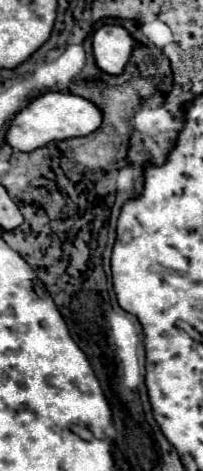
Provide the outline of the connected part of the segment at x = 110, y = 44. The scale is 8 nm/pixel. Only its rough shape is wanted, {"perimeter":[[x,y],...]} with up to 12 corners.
{"perimeter":[[103,25],[93,35],[97,65],[121,75],[133,37],[121,25]]}

